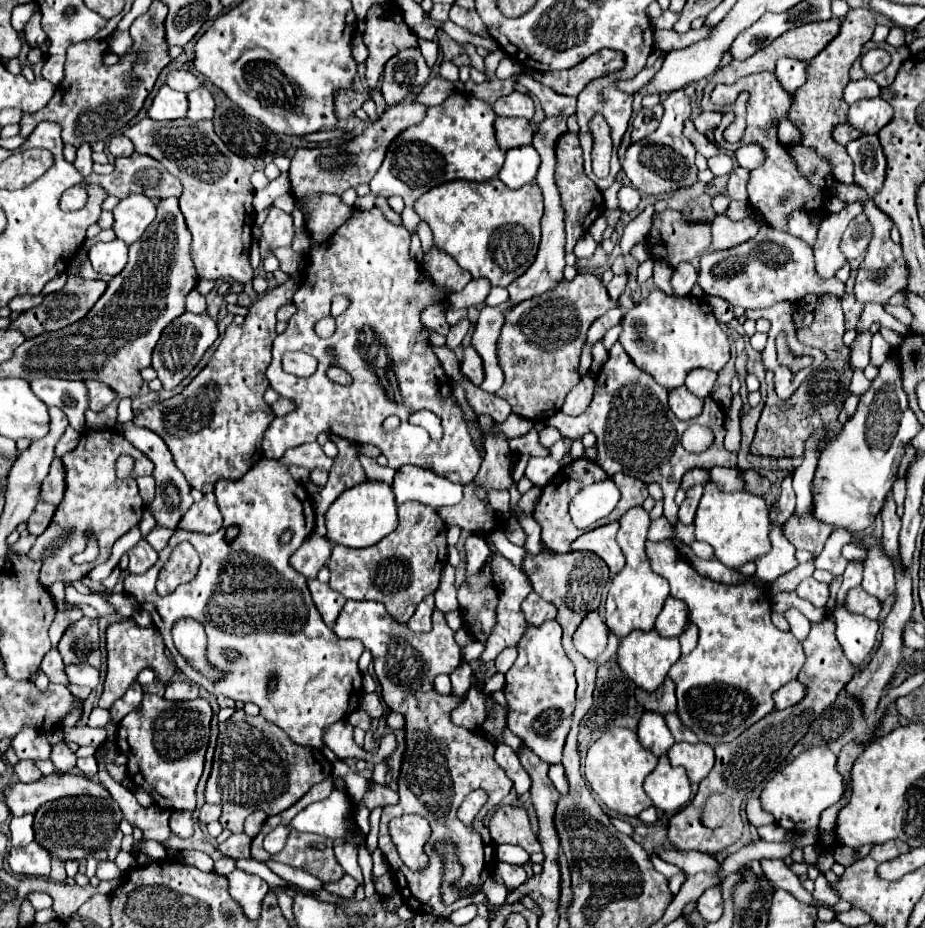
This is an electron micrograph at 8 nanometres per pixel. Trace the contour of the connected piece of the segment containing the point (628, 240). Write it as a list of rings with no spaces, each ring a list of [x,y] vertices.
[[[642,209],[642,211],[636,215],[636,219],[632,219],[632,223],[626,225],[624,235],[622,235],[622,239],[620,239],[620,249],[622,249],[624,255],[628,255],[630,249],[648,235],[648,229],[652,227],[652,217],[654,217],[654,213],[656,213],[654,209]]]

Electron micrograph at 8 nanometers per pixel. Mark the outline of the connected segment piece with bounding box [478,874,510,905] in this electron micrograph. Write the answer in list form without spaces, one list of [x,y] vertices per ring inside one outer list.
[[[497,874],[490,876],[478,889],[484,892],[486,898],[495,905],[504,904],[507,894],[510,893],[501,877]]]

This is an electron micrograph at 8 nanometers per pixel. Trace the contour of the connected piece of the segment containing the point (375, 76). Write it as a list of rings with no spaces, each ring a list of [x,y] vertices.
[[[388,1],[388,5],[372,5],[372,11],[366,15],[366,31],[362,39],[370,51],[366,59],[366,79],[370,90],[376,88],[382,67],[392,55],[406,47],[418,47],[418,37],[404,23],[394,1]]]

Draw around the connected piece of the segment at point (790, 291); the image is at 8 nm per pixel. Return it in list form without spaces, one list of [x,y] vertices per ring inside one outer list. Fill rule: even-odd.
[[[762,225],[758,235],[742,245],[726,251],[714,251],[700,257],[698,285],[706,295],[718,295],[730,301],[734,307],[764,309],[780,301],[800,301],[806,293],[822,295],[832,293],[839,298],[845,293],[845,284],[838,278],[832,281],[816,277],[812,247],[790,233]],[[748,275],[748,277],[746,277]]]

